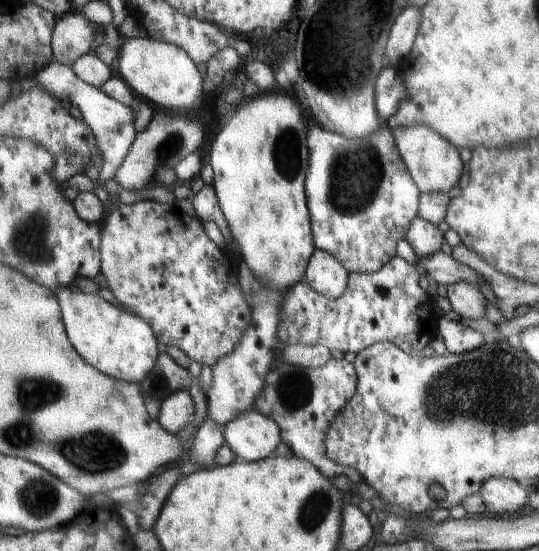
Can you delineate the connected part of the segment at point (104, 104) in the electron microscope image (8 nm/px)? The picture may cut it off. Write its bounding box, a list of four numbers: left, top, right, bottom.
[29,60,136,183]

